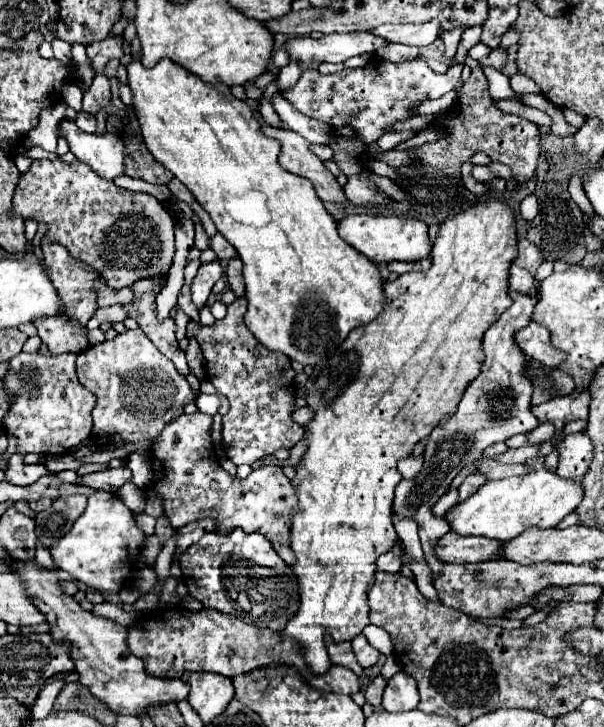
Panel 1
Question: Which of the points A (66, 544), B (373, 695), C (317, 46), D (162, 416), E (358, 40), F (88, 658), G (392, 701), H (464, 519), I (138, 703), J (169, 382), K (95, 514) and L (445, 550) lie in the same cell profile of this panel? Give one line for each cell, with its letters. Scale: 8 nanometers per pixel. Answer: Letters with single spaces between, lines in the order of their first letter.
A K
B
C E
D J
F I
G
H
L

